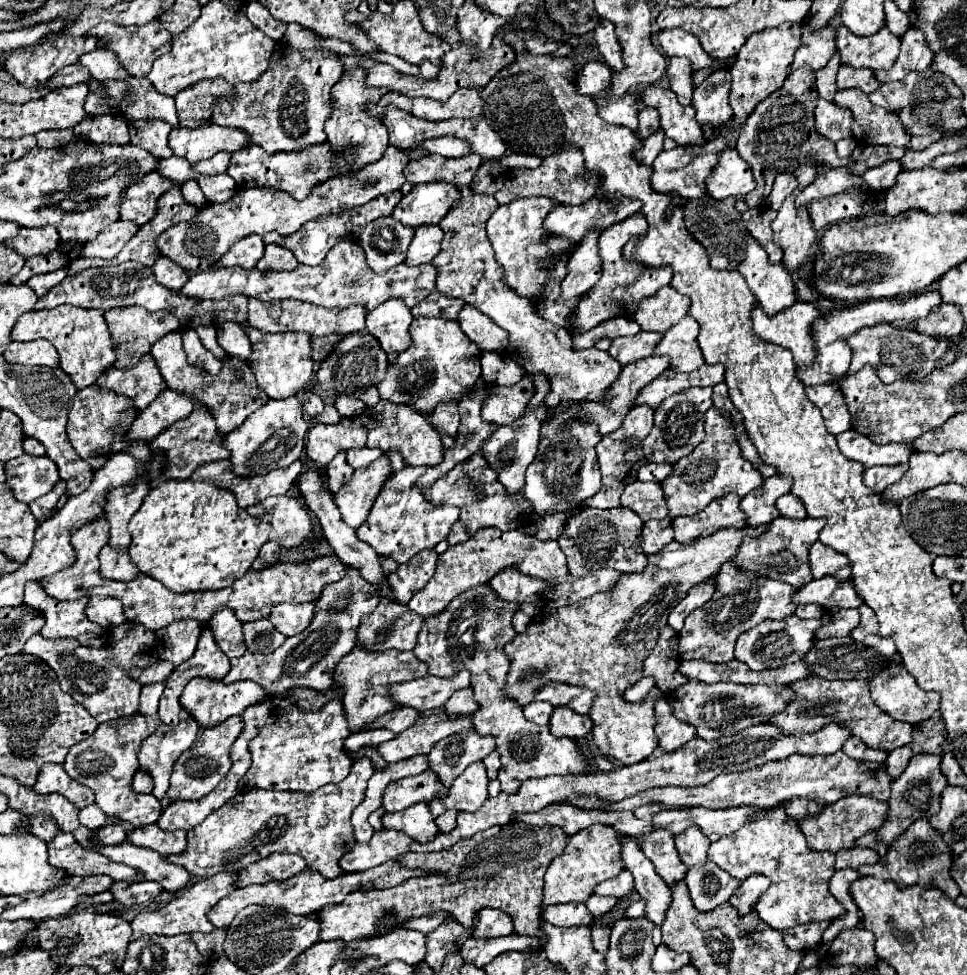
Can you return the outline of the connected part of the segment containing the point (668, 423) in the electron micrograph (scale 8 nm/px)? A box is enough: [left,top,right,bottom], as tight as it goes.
[642,388,712,464]

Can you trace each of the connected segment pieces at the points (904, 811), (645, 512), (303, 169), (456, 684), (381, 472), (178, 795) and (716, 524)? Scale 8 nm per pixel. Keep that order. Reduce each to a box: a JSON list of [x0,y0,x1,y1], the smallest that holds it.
[[876,754,946,844],[622,482,666,522],[228,144,334,200],[390,670,470,712],[332,456,392,530],[168,716,242,802],[674,494,746,544]]

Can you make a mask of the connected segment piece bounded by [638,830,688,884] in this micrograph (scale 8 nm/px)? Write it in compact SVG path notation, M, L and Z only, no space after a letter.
M655 830L638 837L642 852L652 860L658 874L670 884L682 880L686 876L686 866L678 860L678 852L674 848L674 836L667 830Z

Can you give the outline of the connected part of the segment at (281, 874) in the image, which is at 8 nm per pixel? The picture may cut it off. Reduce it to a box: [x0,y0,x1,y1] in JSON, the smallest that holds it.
[238,854,302,886]

